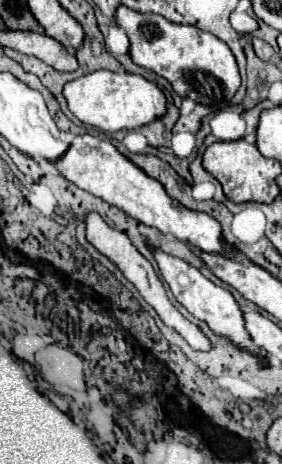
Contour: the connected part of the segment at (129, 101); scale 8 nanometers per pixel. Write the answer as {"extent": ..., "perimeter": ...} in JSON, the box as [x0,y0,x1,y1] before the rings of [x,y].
{"extent":[64,70,166,132],"perimeter":[[[96,70],[76,80],[66,82],[64,98],[68,102],[70,112],[84,124],[94,126],[102,132],[118,132],[118,130],[132,130],[142,124],[148,124],[160,118],[166,110],[166,98],[162,90],[142,78],[140,74],[128,72],[110,72],[110,70]]]}

